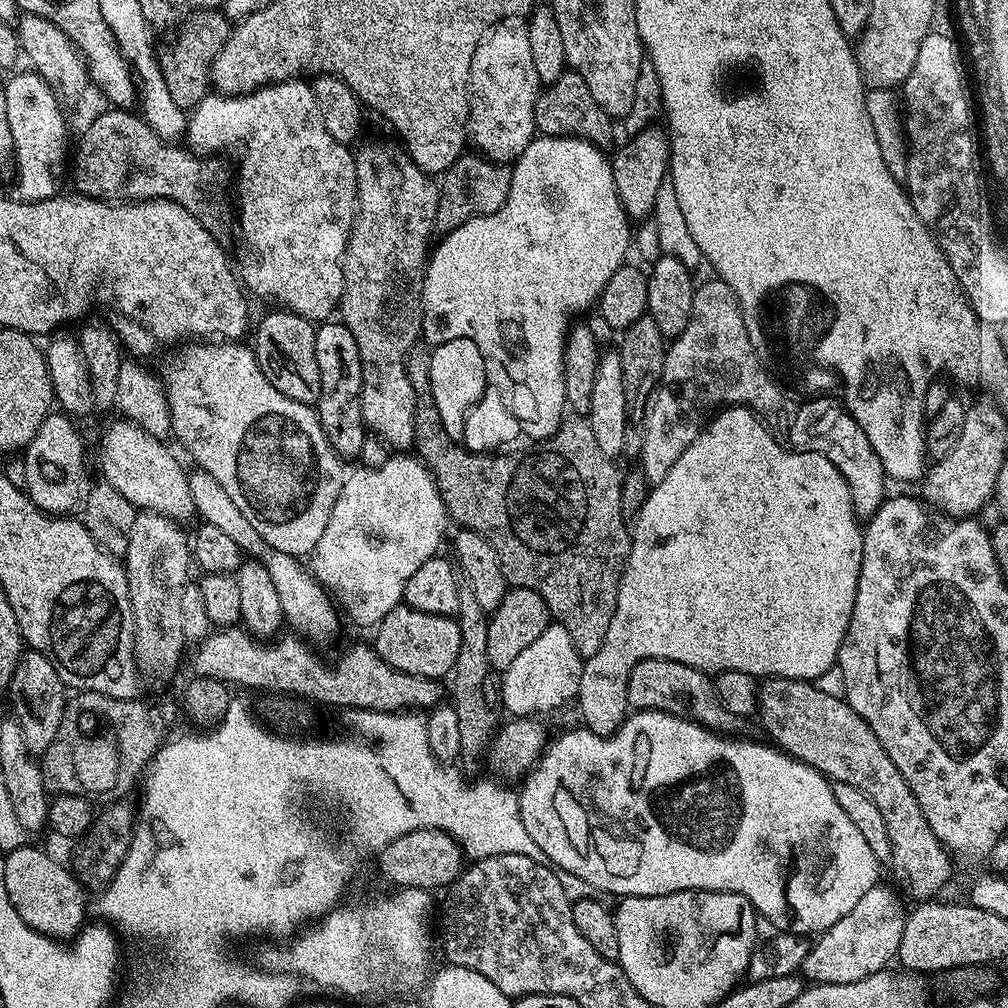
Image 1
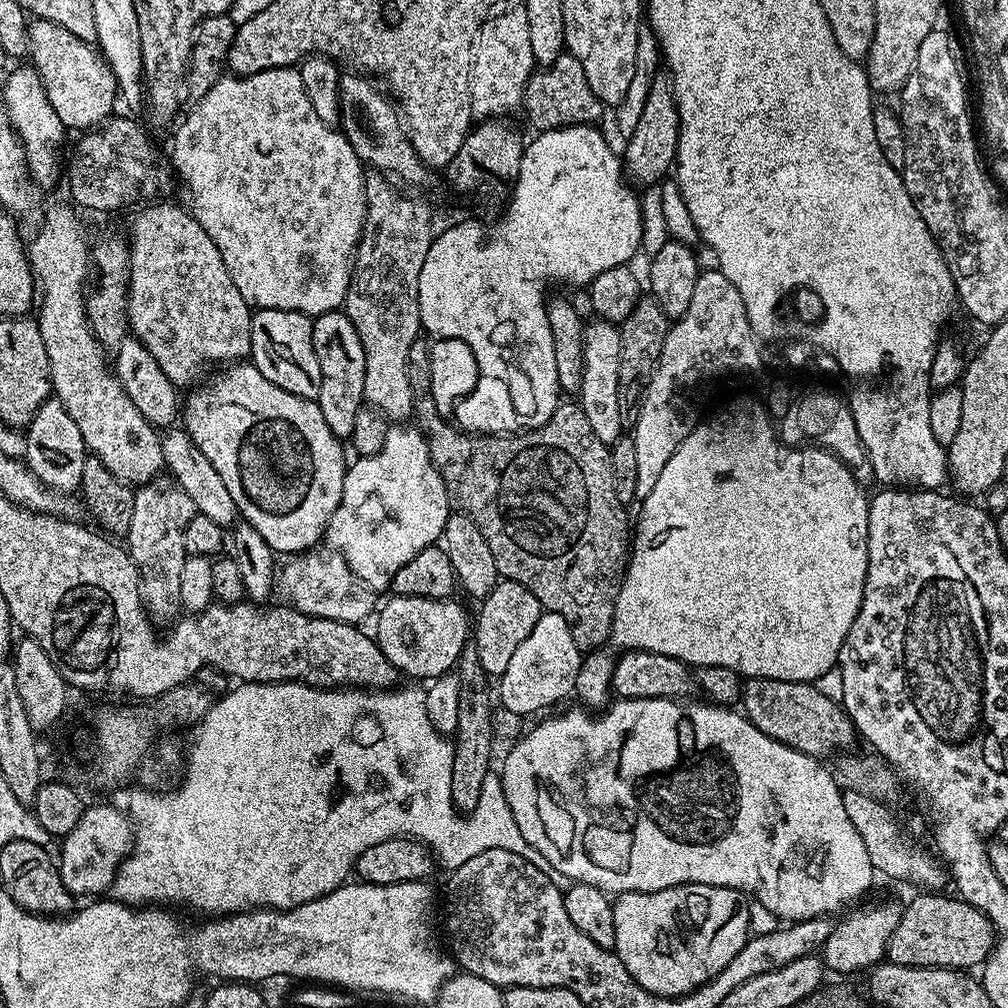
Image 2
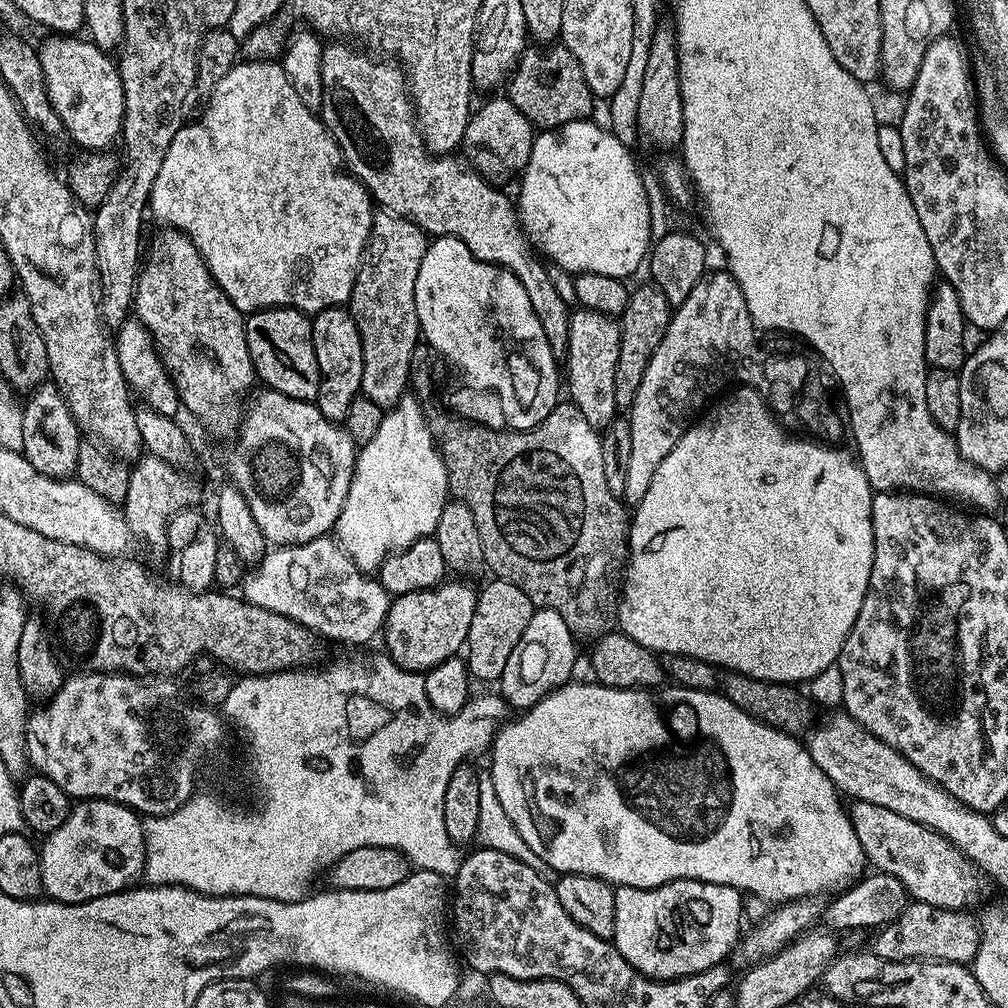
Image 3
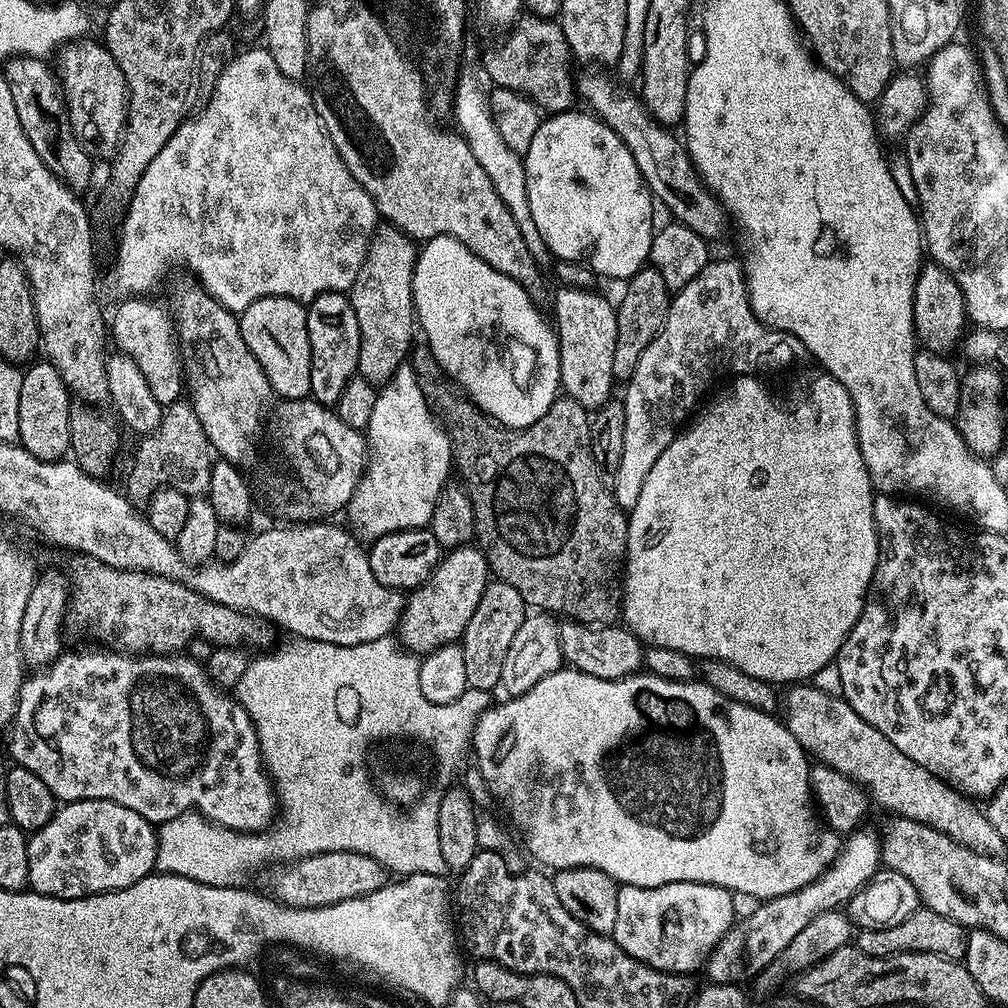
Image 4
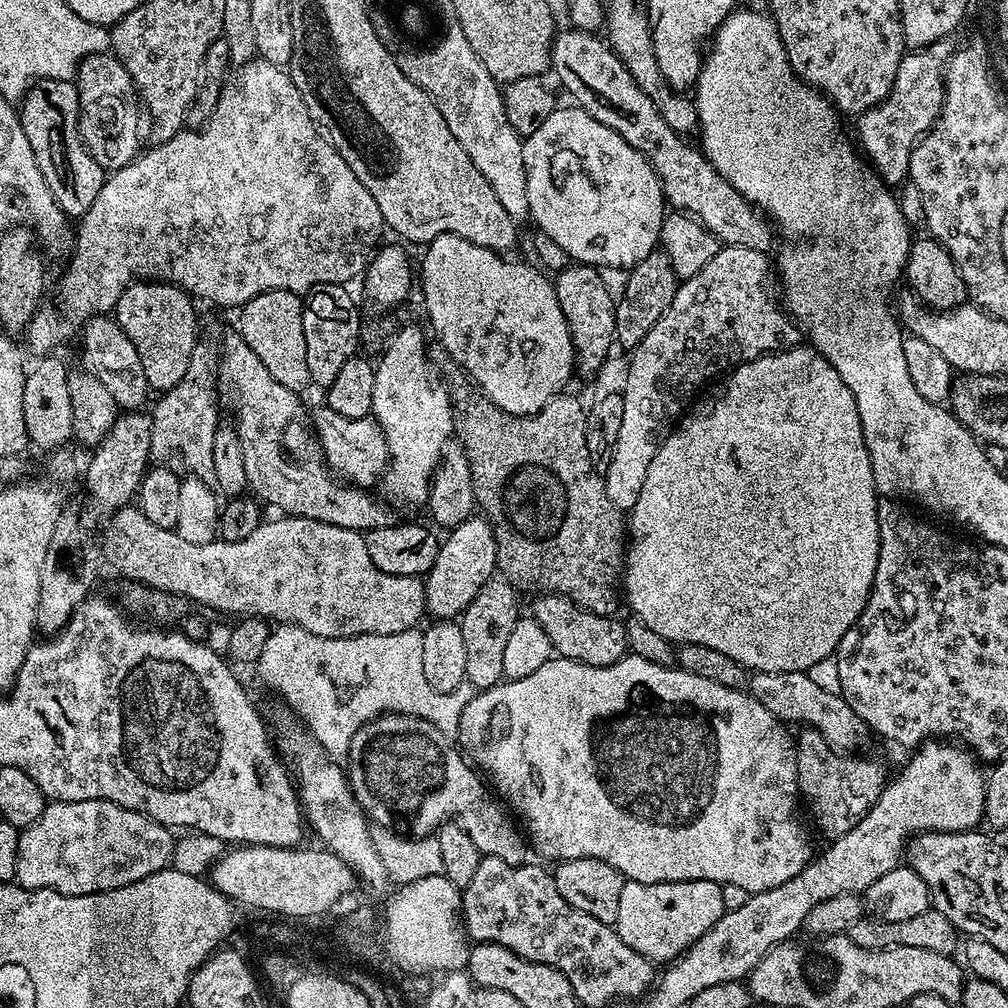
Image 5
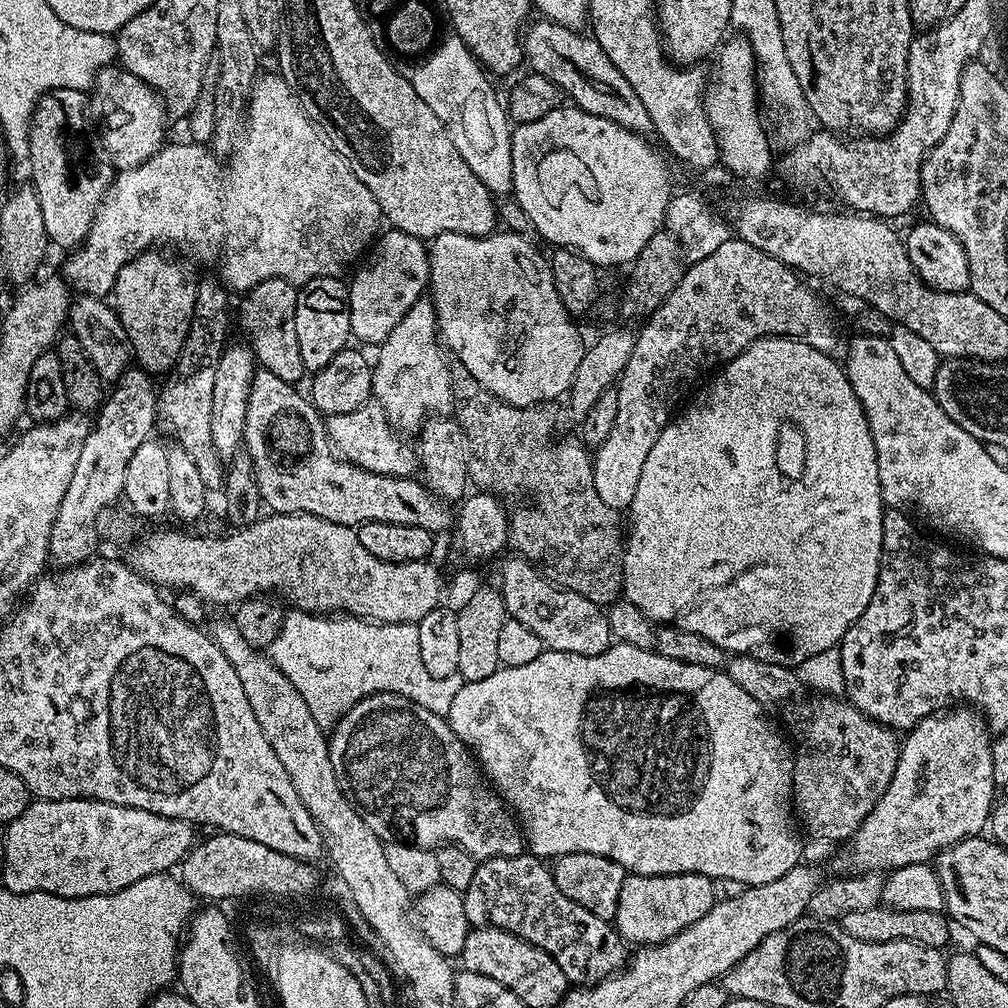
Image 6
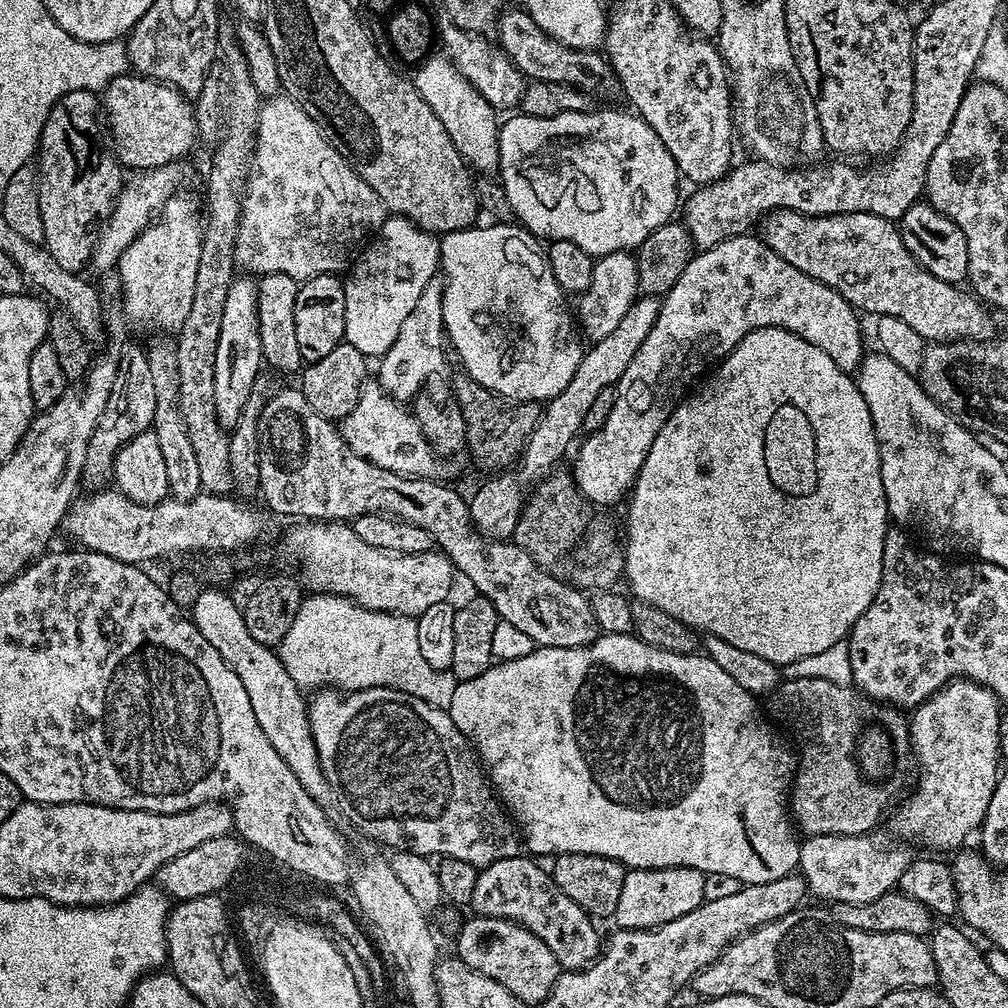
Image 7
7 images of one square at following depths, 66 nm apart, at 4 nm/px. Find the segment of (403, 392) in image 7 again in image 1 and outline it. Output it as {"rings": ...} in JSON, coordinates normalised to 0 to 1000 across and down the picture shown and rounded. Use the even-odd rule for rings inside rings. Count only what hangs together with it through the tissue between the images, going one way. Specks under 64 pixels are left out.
{"rings":[[[389,450],[373,464],[357,462],[354,465],[342,471],[335,498],[331,498],[331,506],[327,506],[327,518],[323,518],[323,526],[319,526],[319,534],[315,534],[315,542],[309,549],[308,566],[326,588],[337,590],[336,602],[345,606],[351,618],[372,621],[387,605],[396,602],[407,570],[438,547],[437,539],[446,521],[446,513],[428,464],[424,464],[416,452]]]}

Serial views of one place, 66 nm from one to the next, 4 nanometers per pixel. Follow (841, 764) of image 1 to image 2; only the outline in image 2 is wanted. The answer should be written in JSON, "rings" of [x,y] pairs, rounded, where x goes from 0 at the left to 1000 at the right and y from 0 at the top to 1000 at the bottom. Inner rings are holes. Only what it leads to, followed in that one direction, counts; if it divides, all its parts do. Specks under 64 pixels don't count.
{"rings":[[[758,671],[742,673],[737,676],[733,697],[738,698],[737,709],[741,710],[742,715],[748,720],[752,720],[752,724],[756,724],[756,728],[760,728],[801,750],[818,752],[817,750],[823,749],[824,746],[830,745],[829,747],[832,747],[837,744],[832,744],[832,742],[839,741],[845,733],[850,733],[851,730],[849,721],[845,719],[844,712],[837,704],[836,697],[819,692],[819,688],[815,688],[815,685],[812,685],[809,678],[806,677],[800,679],[776,677],[775,675],[761,675]]]}

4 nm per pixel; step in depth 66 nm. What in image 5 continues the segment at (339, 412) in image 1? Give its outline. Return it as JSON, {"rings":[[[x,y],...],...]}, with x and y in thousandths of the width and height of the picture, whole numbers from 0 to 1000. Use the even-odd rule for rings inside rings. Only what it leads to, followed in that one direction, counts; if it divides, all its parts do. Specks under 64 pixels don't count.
{"rings":[[[313,282],[301,295],[300,331],[304,331],[304,367],[306,376],[317,387],[324,387],[327,379],[339,367],[348,353],[354,352],[359,341],[359,316],[353,298],[339,282]]]}

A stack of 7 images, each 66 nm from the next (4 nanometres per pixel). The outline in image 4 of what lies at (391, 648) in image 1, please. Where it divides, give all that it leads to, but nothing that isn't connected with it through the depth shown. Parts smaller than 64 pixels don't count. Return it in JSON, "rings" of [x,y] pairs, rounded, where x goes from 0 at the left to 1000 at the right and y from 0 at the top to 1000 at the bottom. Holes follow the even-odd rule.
{"rings":[[[457,542],[438,551],[437,557],[433,560],[433,564],[425,570],[423,577],[419,577],[414,583],[408,584],[404,588],[395,620],[396,638],[410,649],[420,649],[430,647],[438,639],[455,636],[466,617],[466,609],[470,609],[470,604],[474,601],[474,593],[478,593],[478,589],[485,578],[484,556],[475,543]]]}

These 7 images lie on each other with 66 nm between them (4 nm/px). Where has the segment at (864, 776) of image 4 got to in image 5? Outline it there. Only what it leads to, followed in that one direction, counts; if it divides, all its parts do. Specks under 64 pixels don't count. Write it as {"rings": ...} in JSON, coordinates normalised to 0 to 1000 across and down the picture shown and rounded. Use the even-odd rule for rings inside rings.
{"rings":[[[746,667],[740,683],[748,693],[756,696],[756,700],[760,700],[760,704],[764,704],[764,708],[771,710],[779,719],[794,718],[793,720],[807,722],[812,728],[815,728],[815,732],[820,736],[822,742],[826,742],[831,747],[845,748],[856,743],[853,741],[856,740],[857,733],[863,730],[861,719],[855,712],[851,712],[851,708],[847,708],[847,704],[837,695],[837,691],[815,685],[815,681],[810,680],[802,672],[801,667]]]}

